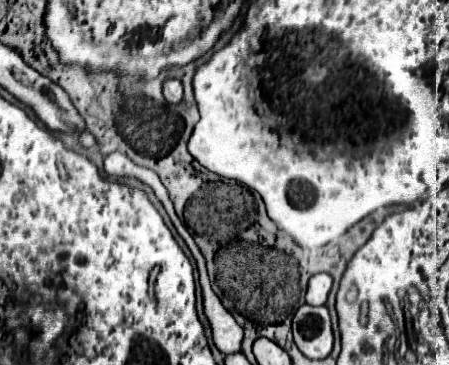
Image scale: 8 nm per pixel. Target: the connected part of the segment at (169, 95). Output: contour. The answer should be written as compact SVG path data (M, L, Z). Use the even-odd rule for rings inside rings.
M176 78L166 80L166 84L164 84L164 98L170 104L180 104L182 102L182 82L176 80Z

